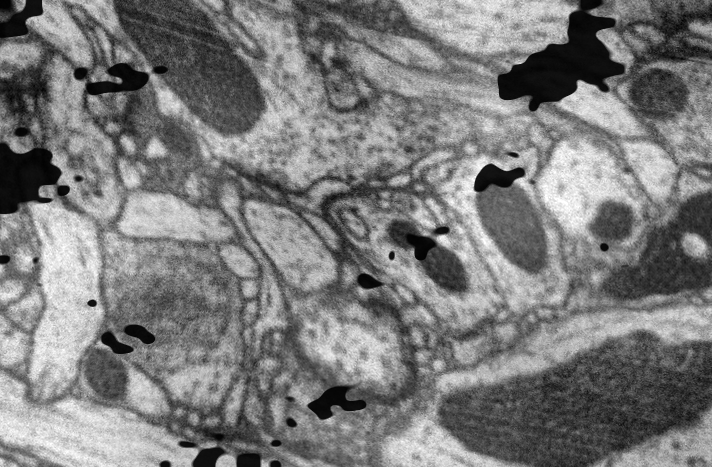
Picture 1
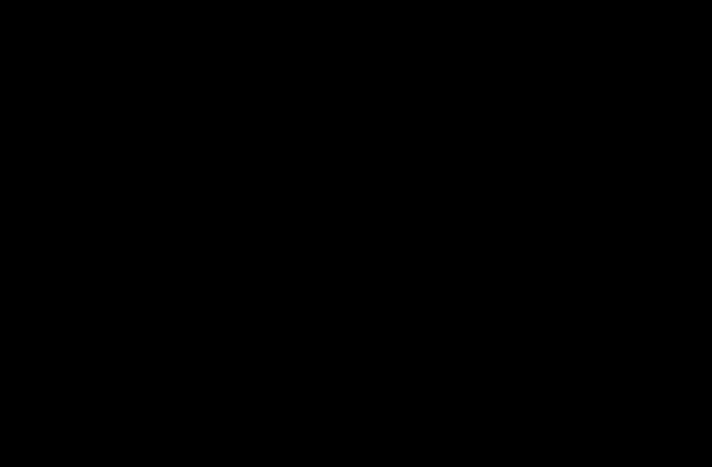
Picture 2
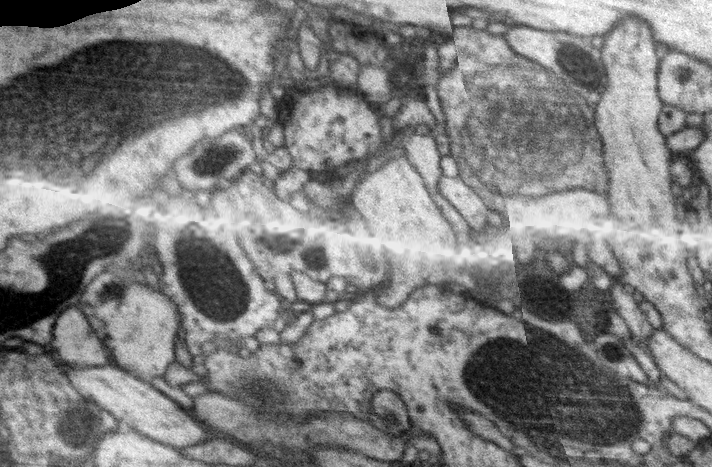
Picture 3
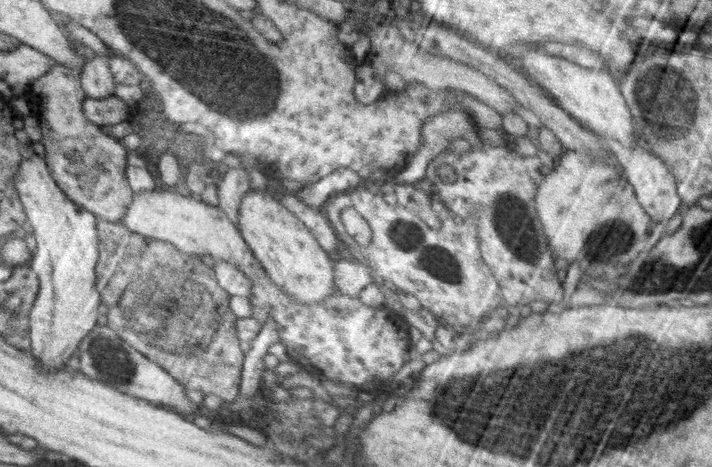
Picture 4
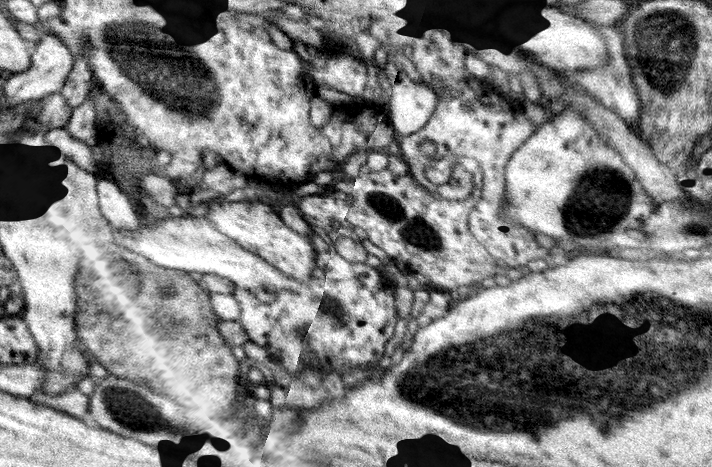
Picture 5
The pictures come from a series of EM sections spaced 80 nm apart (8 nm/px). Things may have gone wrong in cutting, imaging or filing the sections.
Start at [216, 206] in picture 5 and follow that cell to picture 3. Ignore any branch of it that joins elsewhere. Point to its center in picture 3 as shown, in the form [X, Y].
[394, 199]

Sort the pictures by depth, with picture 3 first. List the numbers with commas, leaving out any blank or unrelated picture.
3, 1, 4, 5

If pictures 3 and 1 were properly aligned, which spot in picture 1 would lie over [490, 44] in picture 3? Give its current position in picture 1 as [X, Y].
[181, 396]

